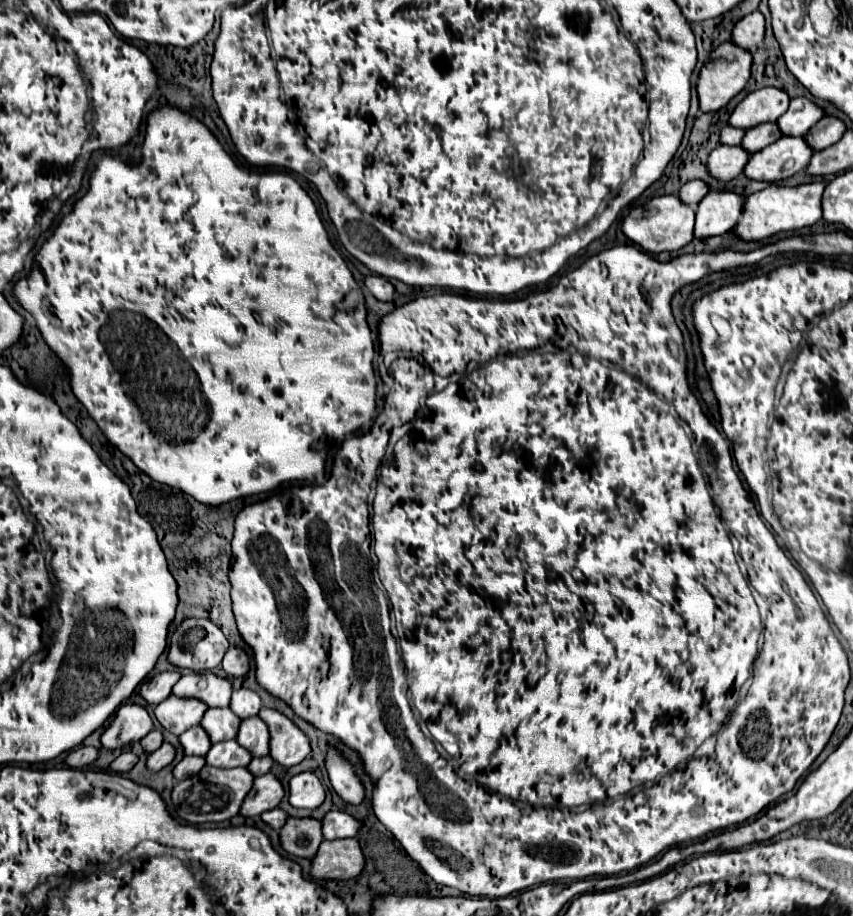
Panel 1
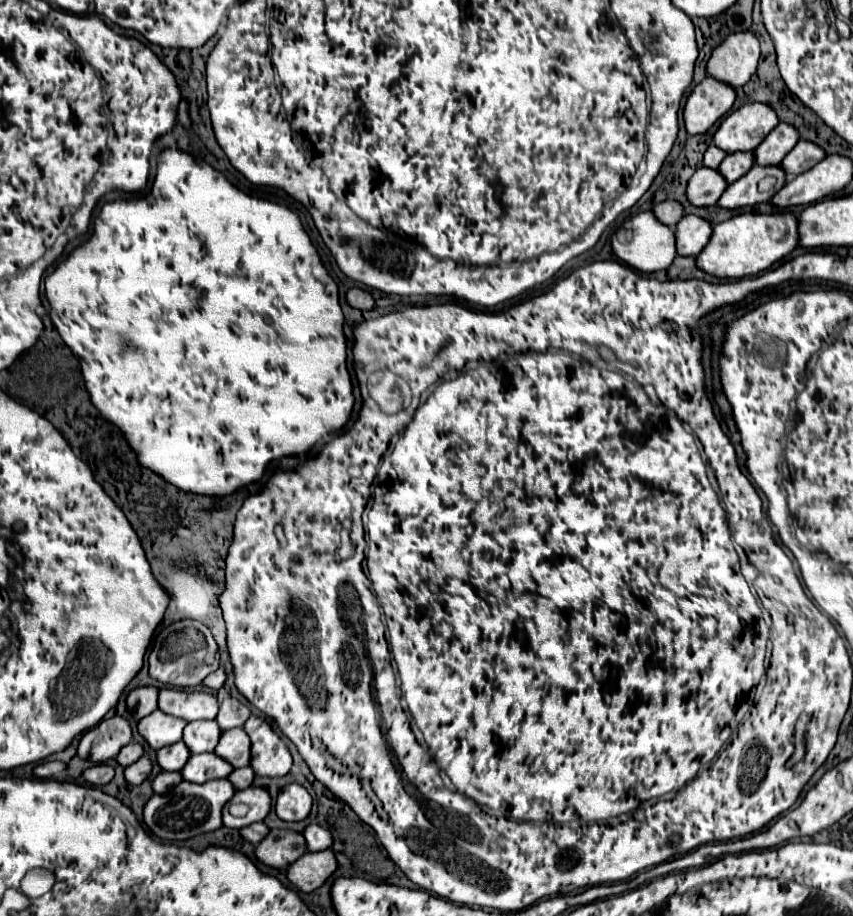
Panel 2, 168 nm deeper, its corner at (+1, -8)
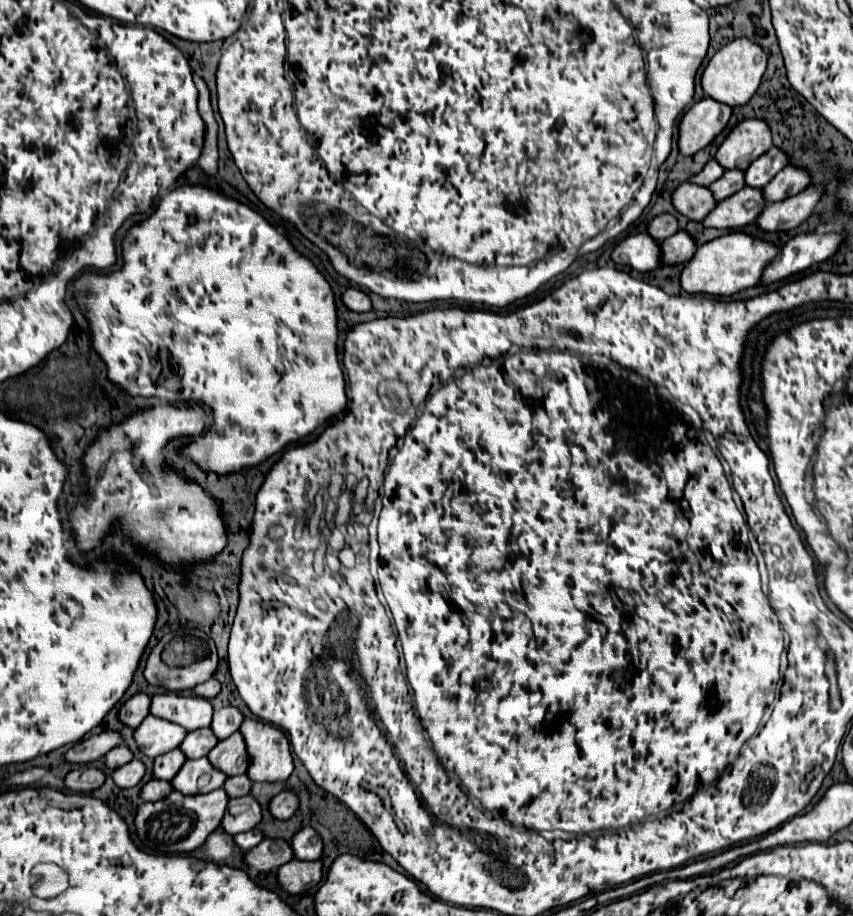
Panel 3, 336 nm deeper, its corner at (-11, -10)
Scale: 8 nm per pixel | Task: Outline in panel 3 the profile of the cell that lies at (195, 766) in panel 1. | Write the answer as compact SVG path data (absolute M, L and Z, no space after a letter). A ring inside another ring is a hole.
M151 779L149 783L145 783L141 787L139 797L143 801L159 801L161 797L167 797L171 793L171 785L169 781L159 781L159 779Z

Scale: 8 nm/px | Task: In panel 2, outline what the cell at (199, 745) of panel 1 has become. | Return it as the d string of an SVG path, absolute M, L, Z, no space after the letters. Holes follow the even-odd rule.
M183 741L173 743L169 747L163 747L157 751L157 763L165 769L165 771L181 771L181 767L185 767L187 759L189 759L189 747L185 747Z

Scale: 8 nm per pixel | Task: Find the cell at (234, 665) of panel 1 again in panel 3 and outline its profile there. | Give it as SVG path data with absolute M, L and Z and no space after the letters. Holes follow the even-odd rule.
M215 677L205 681L205 683L201 683L201 685L197 685L197 687L193 687L193 693L197 697L203 697L203 699L213 699L219 691L221 691L221 683Z

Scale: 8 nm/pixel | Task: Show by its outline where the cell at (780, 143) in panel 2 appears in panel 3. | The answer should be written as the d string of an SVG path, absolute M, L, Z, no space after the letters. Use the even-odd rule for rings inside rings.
M773 147L749 165L749 169L745 171L745 185L763 189L785 165L787 165L787 155L781 149Z

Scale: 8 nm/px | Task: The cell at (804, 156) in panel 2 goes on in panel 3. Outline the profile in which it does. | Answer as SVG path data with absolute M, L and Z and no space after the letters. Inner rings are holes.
M785 167L781 173L777 173L773 177L773 181L769 181L769 185L765 185L763 197L769 203L783 201L791 195L801 193L807 185L809 185L809 173L807 171L797 169L797 167Z

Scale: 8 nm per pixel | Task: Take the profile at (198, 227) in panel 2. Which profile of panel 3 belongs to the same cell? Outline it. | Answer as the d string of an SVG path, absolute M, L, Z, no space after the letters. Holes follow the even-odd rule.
M179 187L171 193L167 193L155 213L141 221L139 225L131 227L127 237L123 239L123 269L115 271L111 275L93 275L87 273L81 279L75 281L75 299L83 307L83 315L89 321L91 327L91 341L95 341L97 353L103 357L107 365L109 379L125 389L129 395L141 395L141 397L159 397L165 401L197 401L197 403L209 403L209 407L215 413L213 427L207 435L201 435L201 439L193 441L191 445L183 447L181 453L195 461L203 471L213 473L235 473L243 467L257 465L265 461L269 455L281 451L287 443L297 441L299 437L309 435L313 429L323 425L327 417L341 413L347 407L347 393L345 393L345 381L343 371L337 361L337 311L333 293L327 285L324 276L315 265L307 259L299 259L301 255L291 247L285 235L281 235L275 227L271 227L259 213L251 211L247 205L221 195L219 191L211 191L207 187ZM163 357L169 357L169 365L177 369L177 387L163 377Z

